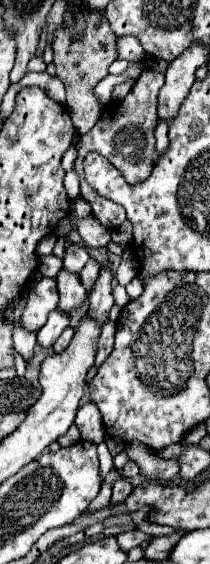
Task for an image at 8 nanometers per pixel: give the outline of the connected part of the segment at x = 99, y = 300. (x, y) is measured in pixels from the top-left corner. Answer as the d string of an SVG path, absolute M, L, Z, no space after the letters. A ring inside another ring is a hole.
M103 264L99 270L99 280L95 280L95 288L89 292L89 316L99 320L99 324L103 326L109 318L109 310L115 304L113 292L111 292L111 280L113 280L113 272L111 272L111 264Z

